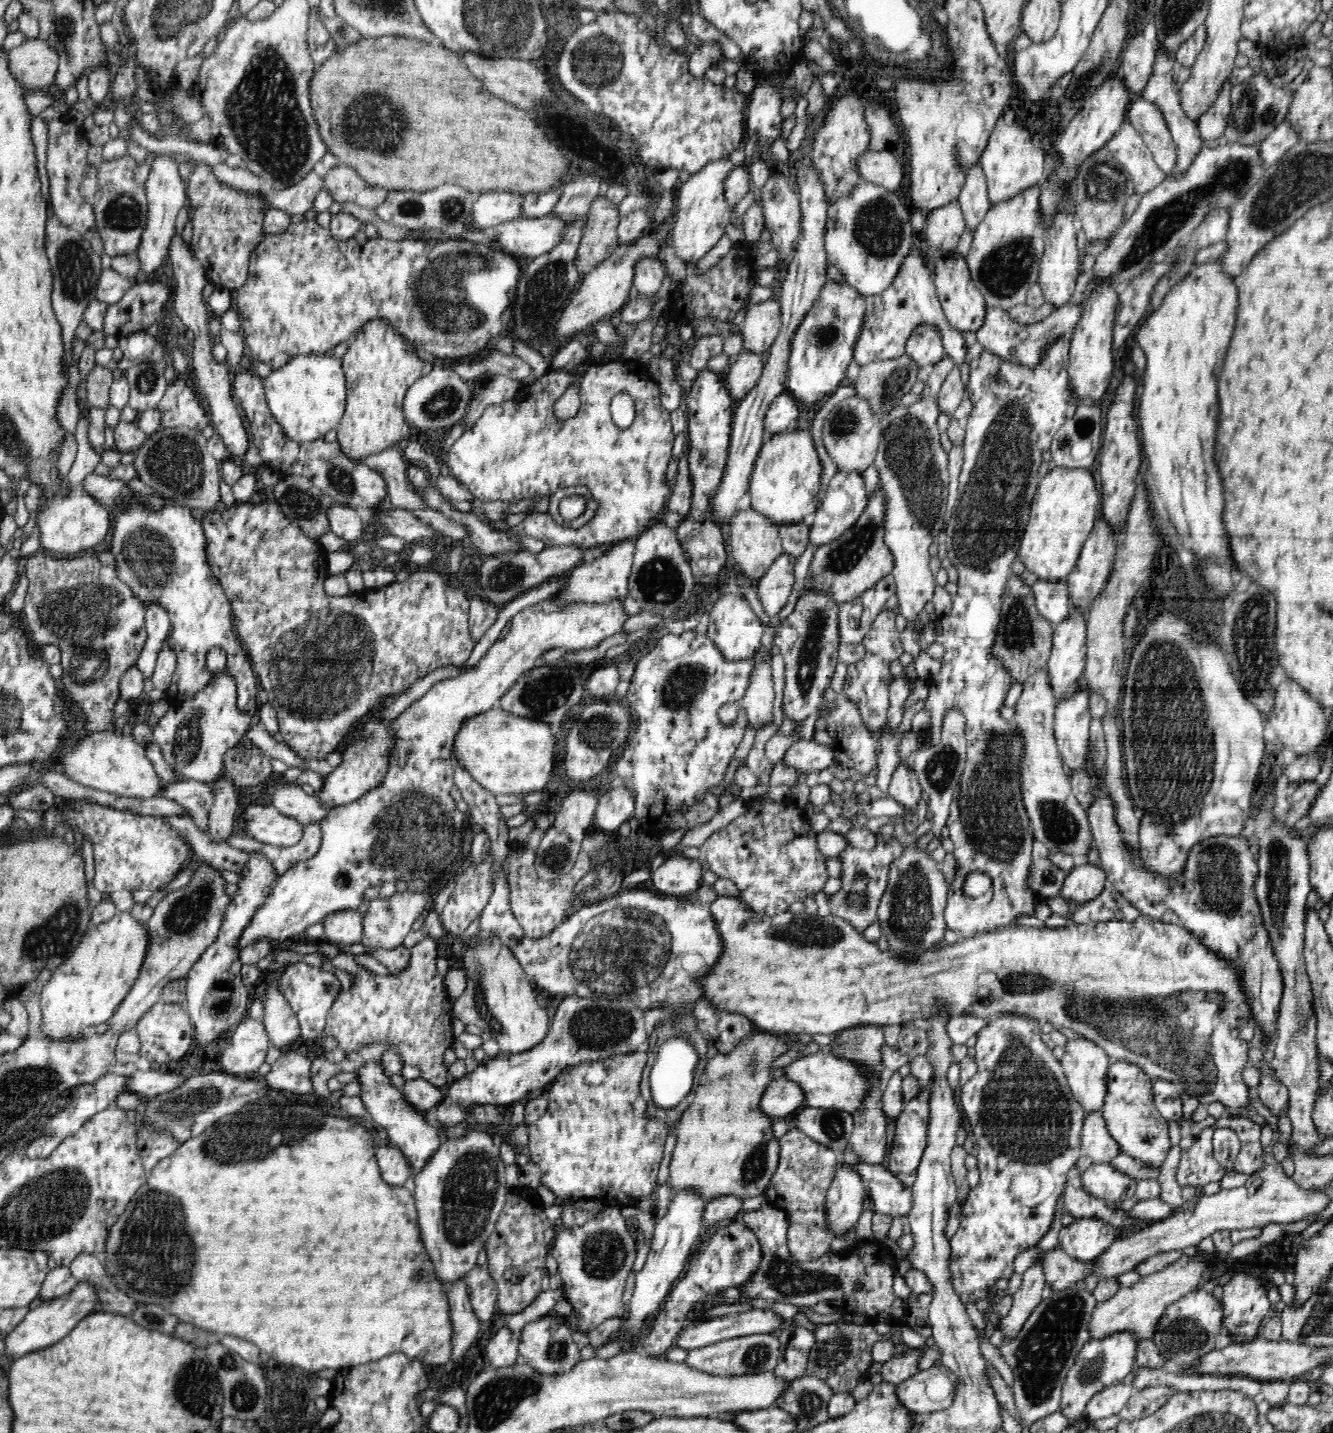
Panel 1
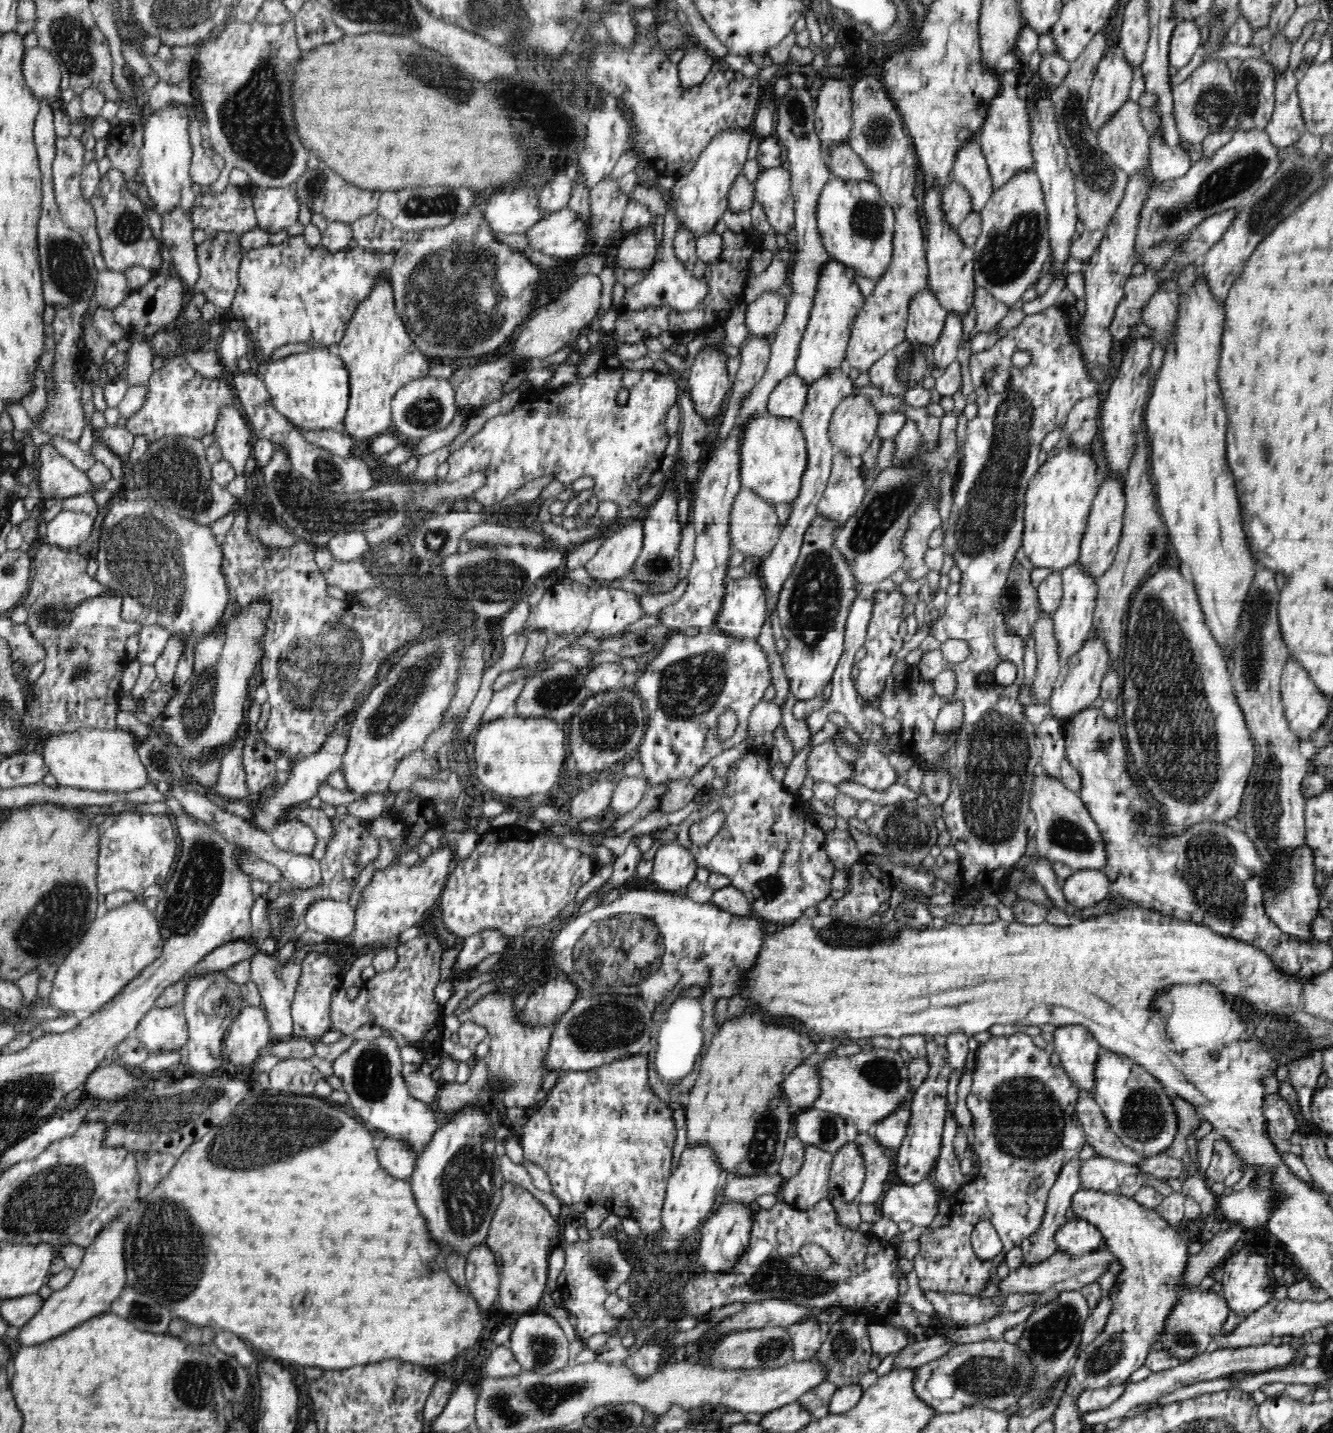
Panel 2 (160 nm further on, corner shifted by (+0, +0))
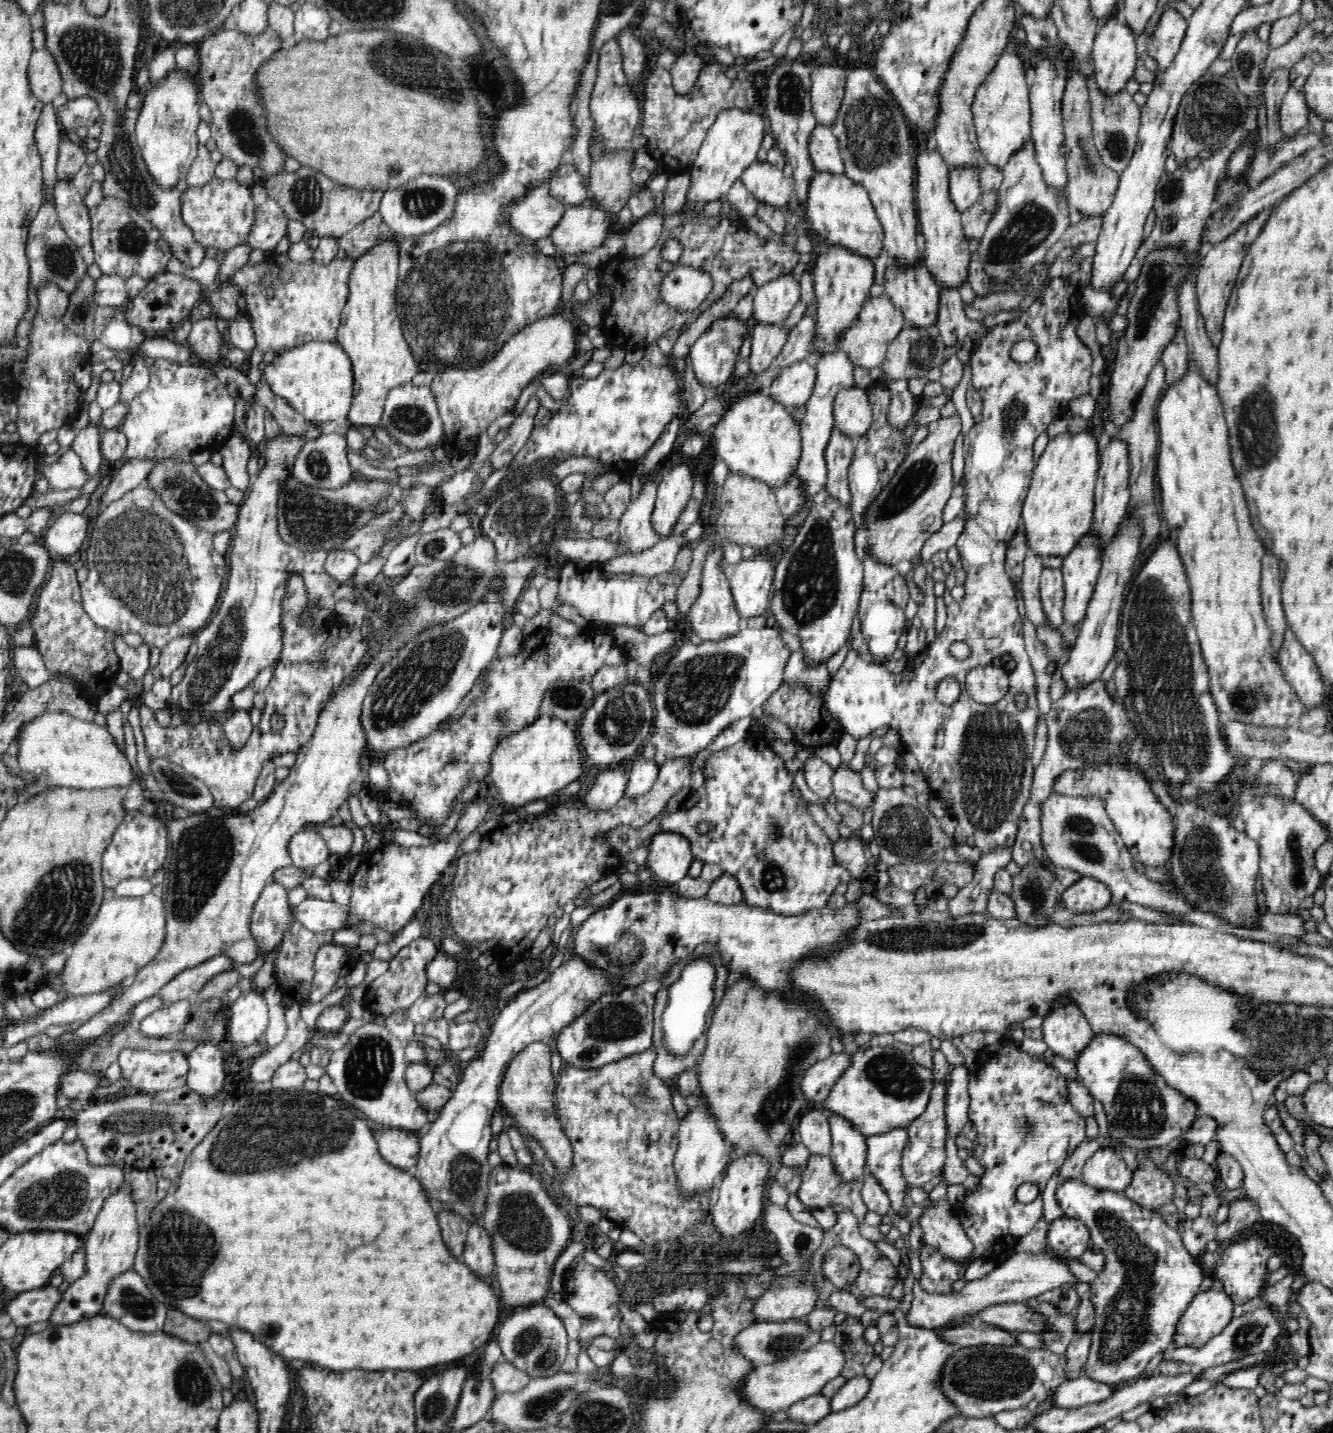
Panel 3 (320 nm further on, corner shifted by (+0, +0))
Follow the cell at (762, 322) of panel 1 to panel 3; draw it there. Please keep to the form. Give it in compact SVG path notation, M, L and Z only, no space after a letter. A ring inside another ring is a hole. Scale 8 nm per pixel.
M782 275L753 292L752 323L782 323L800 302L800 285L792 275Z

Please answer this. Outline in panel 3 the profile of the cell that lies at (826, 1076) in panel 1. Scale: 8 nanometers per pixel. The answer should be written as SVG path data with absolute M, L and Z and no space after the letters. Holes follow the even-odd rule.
M899 1045L882 1047L868 1047L858 1050L852 1056L852 1062L848 1068L840 1074L836 1084L832 1086L830 1094L823 1100L824 1110L828 1113L836 1113L846 1118L865 1137L870 1137L882 1132L894 1130L897 1127L908 1128L912 1120L916 1120L928 1106L930 1092L934 1086L932 1068L922 1067L918 1061L912 1060L913 1056L901 1050Z

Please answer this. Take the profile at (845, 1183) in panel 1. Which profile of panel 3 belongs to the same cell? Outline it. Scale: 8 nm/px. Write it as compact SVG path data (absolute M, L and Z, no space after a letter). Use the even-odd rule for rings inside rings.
M828 1113L832 1146L828 1156L842 1181L854 1181L866 1173L866 1137L846 1118Z

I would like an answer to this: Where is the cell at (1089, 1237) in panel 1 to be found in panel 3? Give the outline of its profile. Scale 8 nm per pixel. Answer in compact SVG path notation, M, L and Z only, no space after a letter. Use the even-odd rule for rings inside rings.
M1060 1217L1049 1224L1046 1233L1047 1244L1063 1256L1080 1257L1086 1250L1092 1249L1090 1231L1080 1220Z

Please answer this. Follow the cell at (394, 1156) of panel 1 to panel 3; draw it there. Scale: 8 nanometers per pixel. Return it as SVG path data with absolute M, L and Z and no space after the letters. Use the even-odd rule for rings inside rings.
M386 1129L375 1136L379 1153L386 1162L400 1170L408 1171L417 1164L420 1134L404 1129Z

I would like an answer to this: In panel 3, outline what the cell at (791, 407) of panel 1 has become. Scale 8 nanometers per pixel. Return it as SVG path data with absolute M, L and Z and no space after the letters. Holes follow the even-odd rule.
M809 361L795 362L780 371L769 388L769 394L789 411L794 408L804 408L815 382L815 366Z

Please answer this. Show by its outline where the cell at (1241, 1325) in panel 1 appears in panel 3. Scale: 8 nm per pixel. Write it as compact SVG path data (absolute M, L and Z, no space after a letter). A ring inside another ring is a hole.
M1257 1235L1240 1238L1222 1250L1222 1256L1218 1258L1215 1266L1216 1278L1222 1280L1224 1291L1234 1304L1248 1302L1263 1292L1270 1273L1266 1269L1270 1255L1271 1251L1266 1241Z

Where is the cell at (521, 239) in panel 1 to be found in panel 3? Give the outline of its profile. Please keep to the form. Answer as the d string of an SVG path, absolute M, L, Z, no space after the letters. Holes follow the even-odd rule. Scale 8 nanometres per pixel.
M593 203L565 208L560 223L552 228L552 242L564 254L586 254L608 238L611 216Z

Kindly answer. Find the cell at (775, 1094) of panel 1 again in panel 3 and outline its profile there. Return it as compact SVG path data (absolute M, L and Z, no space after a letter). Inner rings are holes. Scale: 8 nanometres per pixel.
M842 1051L841 1053L832 1052L826 1057L826 1060L812 1064L800 1082L804 1098L809 1102L823 1101L850 1062L852 1062L852 1056L848 1055L846 1051Z

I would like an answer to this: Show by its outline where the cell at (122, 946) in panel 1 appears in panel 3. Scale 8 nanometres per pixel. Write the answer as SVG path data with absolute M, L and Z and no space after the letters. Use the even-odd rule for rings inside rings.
M150 893L146 896L114 895L113 898L103 900L96 918L68 950L68 959L60 972L60 980L64 987L64 993L60 995L61 999L104 993L108 989L115 989L122 982L132 980L140 970L156 958L156 954L159 954L160 948L164 945L165 934L165 906L162 897Z

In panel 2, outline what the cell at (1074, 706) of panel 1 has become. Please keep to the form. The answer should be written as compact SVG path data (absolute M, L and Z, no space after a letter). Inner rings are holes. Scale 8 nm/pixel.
M1090 637L1082 645L1082 648L1078 653L1074 653L1072 657L1063 661L1059 676L1056 680L1054 690L1051 697L1051 715L1052 718L1058 721L1061 728L1071 721L1078 713L1084 712L1084 710L1090 708L1091 704L1094 704L1094 700L1098 698L1101 685L1103 684L1103 678L1107 675L1108 670L1108 649L1104 648L1104 641L1098 639L1098 637Z

